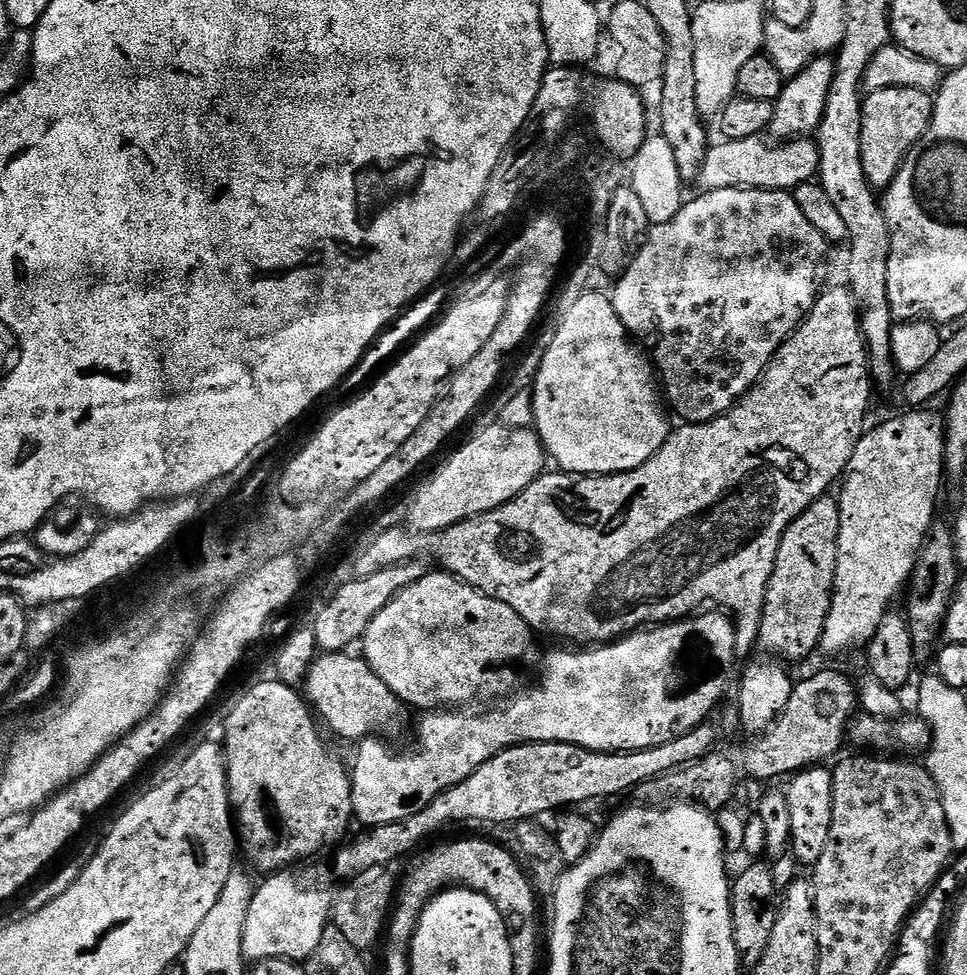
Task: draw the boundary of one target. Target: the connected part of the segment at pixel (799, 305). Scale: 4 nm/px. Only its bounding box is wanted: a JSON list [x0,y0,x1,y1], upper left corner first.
[610,187,826,424]

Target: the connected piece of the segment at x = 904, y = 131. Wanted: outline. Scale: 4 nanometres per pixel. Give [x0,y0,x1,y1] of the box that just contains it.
[860,88,934,190]

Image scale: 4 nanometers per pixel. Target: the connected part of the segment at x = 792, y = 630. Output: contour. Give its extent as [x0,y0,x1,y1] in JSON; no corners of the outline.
[758,494,840,662]

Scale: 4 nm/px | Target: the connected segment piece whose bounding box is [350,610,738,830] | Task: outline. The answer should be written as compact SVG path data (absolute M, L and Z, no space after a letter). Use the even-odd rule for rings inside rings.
M705 611L663 626L637 630L615 642L580 650L584 652L552 652L548 656L548 673L544 676L544 684L526 693L521 700L508 702L513 704L505 703L500 706L505 708L497 712L467 716L464 710L452 710L447 714L436 710L421 715L424 717L416 732L420 745L413 752L404 752L399 756L391 752L384 745L387 743L380 738L359 741L356 765L350 768L353 817L357 821L361 820L368 830L383 824L401 824L406 818L426 810L426 806L430 806L438 794L470 778L470 774L474 774L474 770L481 768L491 756L514 748L517 744L576 744L591 752L633 752L670 742L675 736L683 736L711 717L708 715L723 698L724 687L728 684L724 672L731 670L732 659L736 656L737 625L723 611L712 611L716 612ZM691 648L704 648L708 668L712 671L709 676L691 676L686 669L680 668L680 659Z

